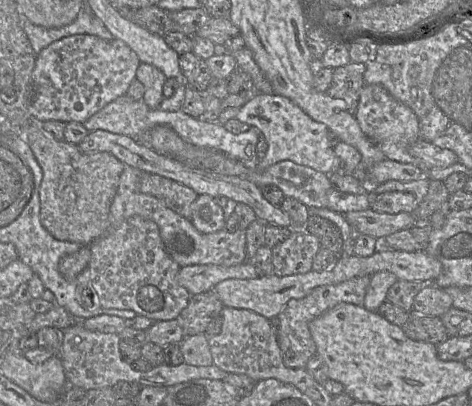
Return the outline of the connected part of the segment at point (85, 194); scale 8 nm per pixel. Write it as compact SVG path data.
M40 124L22 130L43 171L40 187L40 222L57 240L89 246L109 228L110 206L124 164L108 152L82 152L77 145L46 135Z

